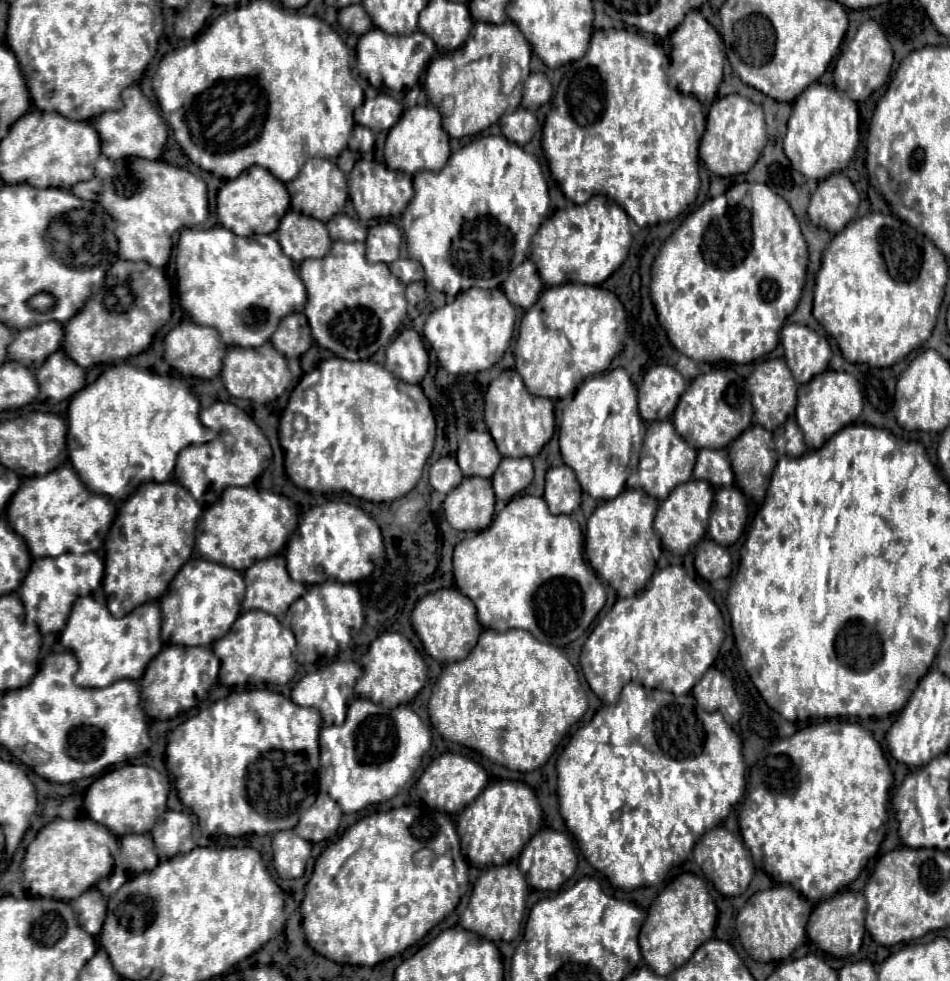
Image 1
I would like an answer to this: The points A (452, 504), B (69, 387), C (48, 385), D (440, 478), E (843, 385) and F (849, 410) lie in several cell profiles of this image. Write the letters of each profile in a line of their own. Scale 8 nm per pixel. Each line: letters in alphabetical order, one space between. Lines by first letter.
A
B C
D
E F

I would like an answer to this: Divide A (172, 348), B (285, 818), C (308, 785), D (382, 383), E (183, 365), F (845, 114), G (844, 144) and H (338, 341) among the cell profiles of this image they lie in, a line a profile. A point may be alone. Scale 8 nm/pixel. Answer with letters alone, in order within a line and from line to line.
A E
B C
D
F G
H

